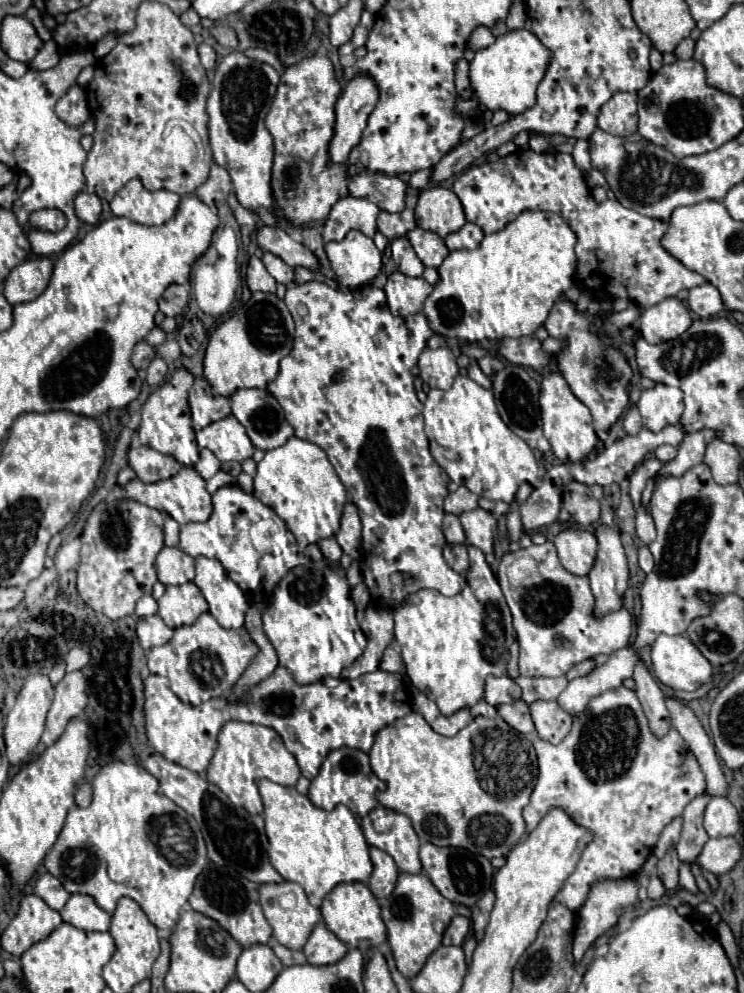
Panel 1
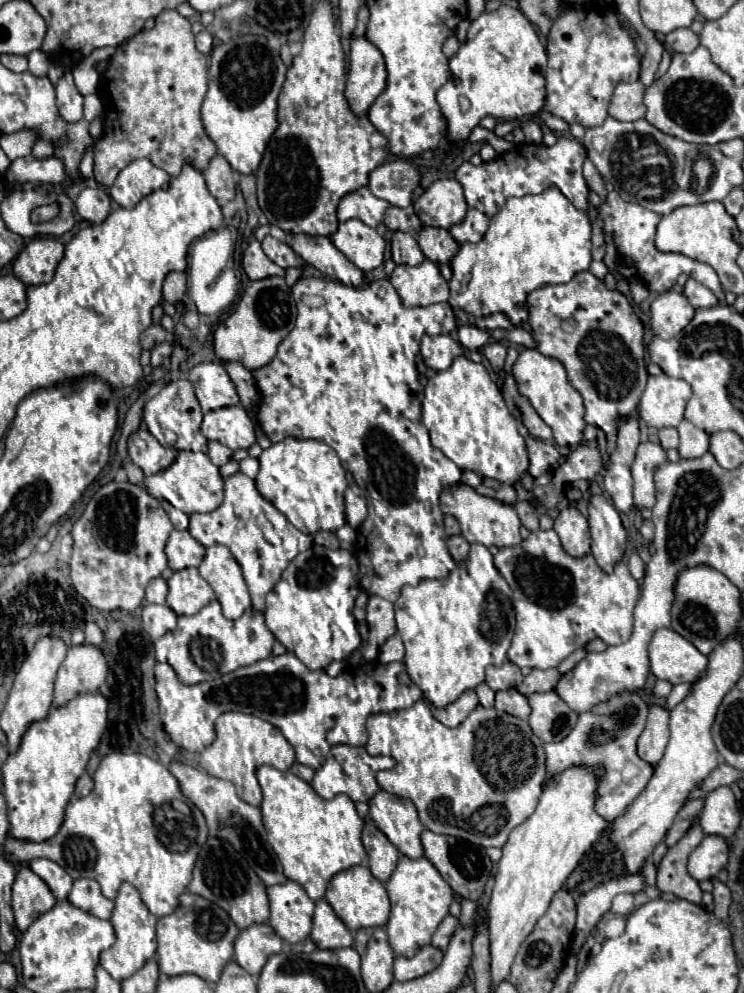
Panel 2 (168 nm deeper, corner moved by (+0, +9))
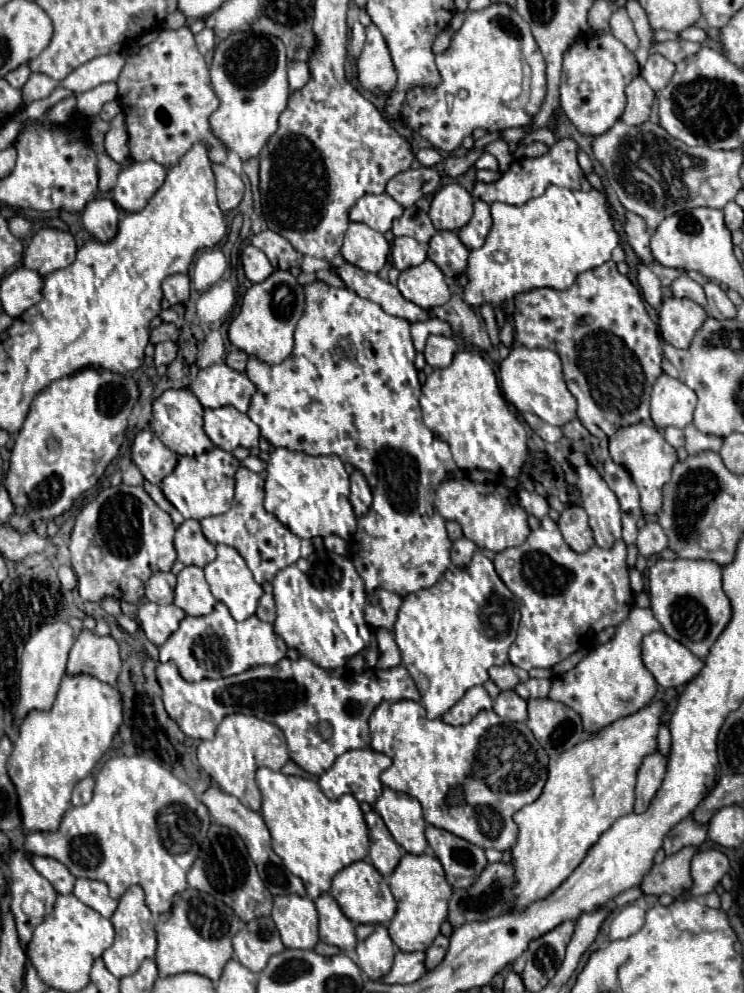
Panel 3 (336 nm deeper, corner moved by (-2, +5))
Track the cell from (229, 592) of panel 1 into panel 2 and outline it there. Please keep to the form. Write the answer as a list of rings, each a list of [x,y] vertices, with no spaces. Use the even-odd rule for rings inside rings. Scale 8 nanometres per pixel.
[[[225,545],[207,549],[199,573],[213,587],[227,619],[239,619],[245,609],[251,607],[251,595],[241,575],[241,567]]]

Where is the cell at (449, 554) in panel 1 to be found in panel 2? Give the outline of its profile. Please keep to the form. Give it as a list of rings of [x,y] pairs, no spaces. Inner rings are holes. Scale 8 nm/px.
[[[453,535],[453,537],[449,537],[447,547],[449,547],[449,553],[451,553],[451,557],[455,559],[455,563],[463,563],[463,561],[467,559],[469,543],[467,543],[467,539],[463,539],[463,535]]]

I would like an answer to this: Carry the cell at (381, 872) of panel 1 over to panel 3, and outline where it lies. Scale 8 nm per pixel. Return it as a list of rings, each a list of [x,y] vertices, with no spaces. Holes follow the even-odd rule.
[[[369,811],[365,815],[365,821],[369,827],[369,839],[371,839],[371,845],[369,845],[371,863],[383,877],[389,877],[397,867],[399,859],[403,857],[403,851],[391,837],[383,819],[375,811]]]

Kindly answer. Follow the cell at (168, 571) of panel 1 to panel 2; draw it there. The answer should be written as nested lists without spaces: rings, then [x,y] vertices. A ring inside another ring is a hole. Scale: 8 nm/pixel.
[[[175,529],[167,541],[165,553],[169,557],[169,567],[173,571],[179,571],[185,567],[197,567],[203,561],[205,547],[199,541],[195,541],[189,531]]]

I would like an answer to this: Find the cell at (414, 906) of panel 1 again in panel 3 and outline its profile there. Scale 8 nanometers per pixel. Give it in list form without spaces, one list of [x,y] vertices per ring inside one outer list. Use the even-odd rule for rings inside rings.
[[[407,853],[401,857],[399,865],[391,873],[389,887],[397,901],[397,913],[387,927],[393,943],[405,953],[425,951],[439,935],[441,923],[447,917],[447,901],[451,897],[451,887],[443,875],[441,863],[431,853],[423,853],[423,855]]]

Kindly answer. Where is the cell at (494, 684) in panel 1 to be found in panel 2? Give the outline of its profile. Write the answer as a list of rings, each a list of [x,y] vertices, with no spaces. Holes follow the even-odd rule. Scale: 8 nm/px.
[[[505,661],[505,663],[499,665],[499,667],[489,665],[489,667],[487,667],[487,675],[485,675],[485,681],[487,681],[487,685],[489,685],[493,691],[517,688],[523,679],[524,676],[521,670],[515,664],[511,663],[511,661]]]

